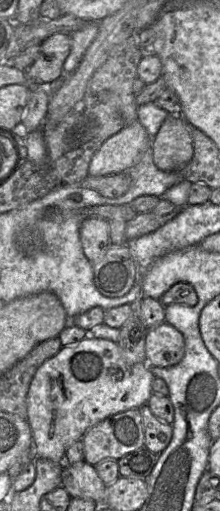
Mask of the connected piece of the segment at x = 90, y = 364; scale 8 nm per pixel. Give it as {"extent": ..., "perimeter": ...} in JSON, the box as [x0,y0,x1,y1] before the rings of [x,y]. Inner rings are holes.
{"extent":[27,338,156,464],"perimeter":[[[85,338],[76,345],[70,345],[66,347],[63,346],[55,356],[53,356],[40,366],[31,381],[27,394],[27,422],[32,432],[33,448],[36,452],[37,457],[45,458],[55,463],[64,464],[65,453],[67,448],[75,441],[81,439],[90,428],[92,428],[93,426],[95,426],[96,424],[103,421],[109,416],[133,408],[141,408],[147,405],[147,402],[153,394],[152,381],[154,380],[154,378],[156,377],[152,374],[148,362],[132,363],[130,361],[127,361],[123,355],[121,348],[116,342],[106,339]]]}

